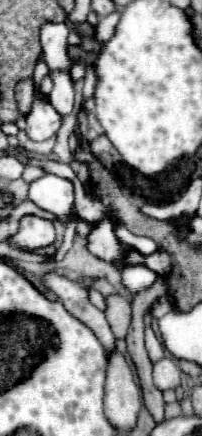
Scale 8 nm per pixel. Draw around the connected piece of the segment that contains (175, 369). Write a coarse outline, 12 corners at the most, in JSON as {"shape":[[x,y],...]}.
{"shape":[[175,359],[153,365],[157,389],[177,389],[181,369]]}

